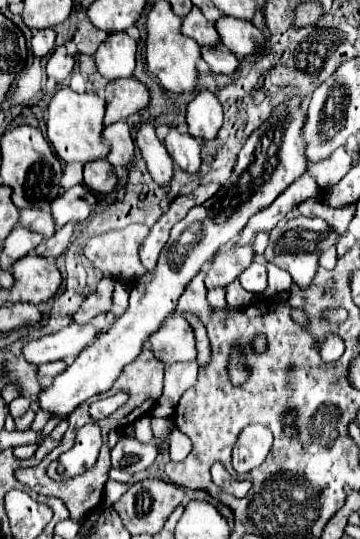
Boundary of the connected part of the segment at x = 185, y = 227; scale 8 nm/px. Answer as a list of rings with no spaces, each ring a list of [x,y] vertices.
[[[294,95],[274,107],[272,115],[246,139],[244,147],[240,149],[232,177],[214,197],[202,205],[192,207],[192,211],[172,227],[156,271],[138,279],[130,293],[130,307],[126,313],[90,347],[86,347],[86,351],[82,351],[64,373],[54,377],[52,385],[40,391],[38,407],[42,411],[48,411],[50,417],[68,417],[80,403],[94,395],[106,393],[112,387],[120,371],[140,355],[142,345],[150,333],[158,329],[158,323],[162,323],[162,319],[166,319],[176,309],[182,291],[210,261],[214,251],[232,241],[246,227],[252,215],[268,207],[292,181],[298,179],[298,175],[306,171],[308,159],[304,123],[306,103],[302,97]]]

